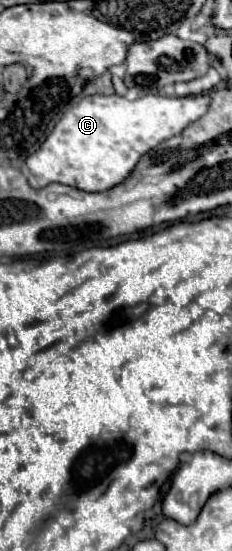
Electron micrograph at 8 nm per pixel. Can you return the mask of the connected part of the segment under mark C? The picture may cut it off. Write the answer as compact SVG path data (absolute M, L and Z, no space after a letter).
M167 84L151 92L143 90L136 100L127 100L119 94L81 98L61 116L39 150L25 158L29 184L33 188L45 188L59 182L73 188L79 186L85 192L103 192L123 182L145 152L179 134L187 124L207 112L209 94L180 98L174 93L174 85Z

